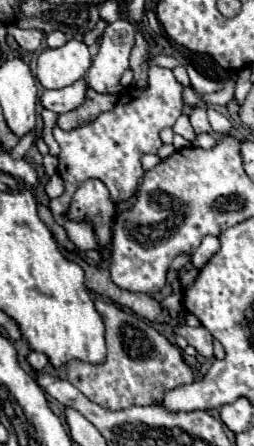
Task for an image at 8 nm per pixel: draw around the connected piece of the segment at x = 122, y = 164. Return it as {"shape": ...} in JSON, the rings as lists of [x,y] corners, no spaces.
{"shape":[[[152,66],[150,68],[150,78],[148,78],[148,88],[138,90],[138,88],[126,88],[120,96],[116,106],[110,112],[104,112],[98,116],[90,126],[78,126],[70,132],[64,132],[62,128],[54,126],[54,138],[60,144],[60,164],[58,164],[58,174],[64,180],[66,192],[60,198],[50,200],[50,210],[56,218],[58,224],[66,226],[68,238],[78,246],[78,250],[100,250],[94,226],[90,222],[74,222],[66,220],[64,214],[70,208],[74,192],[90,178],[98,178],[106,184],[110,190],[110,198],[114,204],[126,202],[128,198],[134,196],[138,182],[144,176],[142,168],[142,156],[144,154],[156,154],[158,148],[162,146],[160,140],[160,130],[166,126],[172,126],[176,118],[182,114],[184,100],[182,100],[184,86],[174,78],[172,70]]]}

